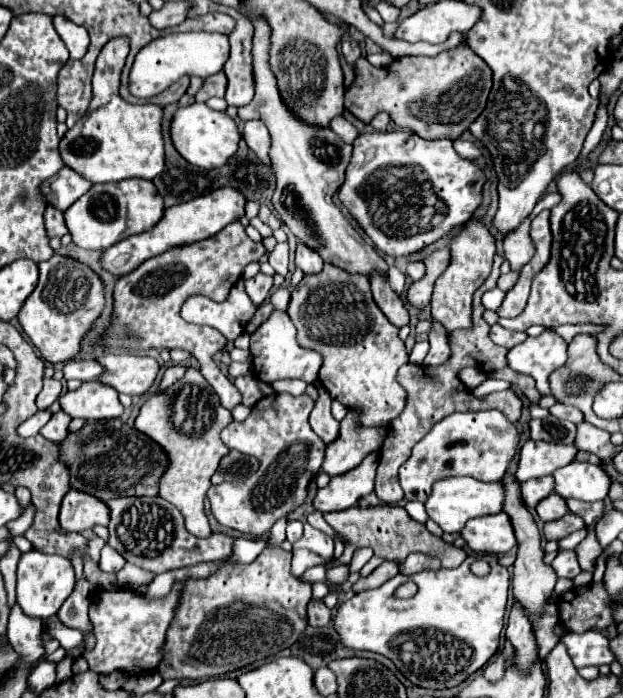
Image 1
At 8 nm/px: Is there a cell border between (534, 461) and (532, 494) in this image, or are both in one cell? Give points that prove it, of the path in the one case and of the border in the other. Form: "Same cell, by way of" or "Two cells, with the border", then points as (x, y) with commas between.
Two cells, with the border (521, 483), (527, 482), (531, 479), (543, 478), (544, 476), (552, 475)

